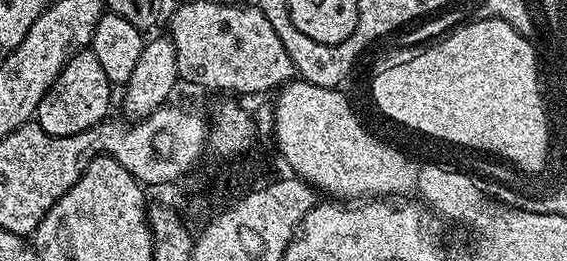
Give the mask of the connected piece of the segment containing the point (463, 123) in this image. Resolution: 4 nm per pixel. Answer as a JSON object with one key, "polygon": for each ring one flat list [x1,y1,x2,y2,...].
{"polygon":[[501,19,474,20,468,20,442,39,420,48,416,57,381,70,371,81,371,97,376,107,399,125,408,125,439,141,452,141,467,149,492,153,495,156,492,158,514,167,520,174,539,173,547,165,549,152,545,149,547,133,538,110,539,93,533,92,531,53,536,46]]}

